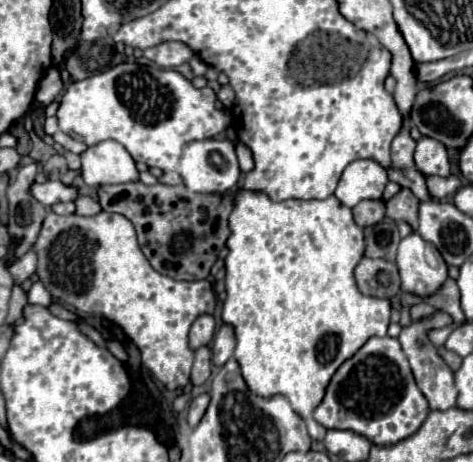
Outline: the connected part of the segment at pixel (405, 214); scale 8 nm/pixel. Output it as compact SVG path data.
M403 188L395 198L385 202L387 218L399 222L405 220L413 230L419 226L419 200L411 194L409 188Z

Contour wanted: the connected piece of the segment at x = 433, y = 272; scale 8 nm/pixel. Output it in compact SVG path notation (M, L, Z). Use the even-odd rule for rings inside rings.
M411 232L401 240L395 264L405 292L415 292L415 284L423 282L429 294L433 294L447 278L447 264L439 250L431 242L425 242L417 232Z

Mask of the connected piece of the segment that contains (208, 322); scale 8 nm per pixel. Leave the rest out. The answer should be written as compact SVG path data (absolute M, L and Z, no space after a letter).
M201 314L191 326L189 332L189 346L191 350L197 350L199 346L207 346L215 334L215 320L211 314Z

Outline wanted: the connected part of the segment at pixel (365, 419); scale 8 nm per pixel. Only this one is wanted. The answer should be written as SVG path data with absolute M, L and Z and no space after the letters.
M373 336L333 374L313 418L329 430L353 430L373 444L389 446L411 436L427 414L429 404L417 388L413 374L409 374L409 362L401 350L399 337Z

